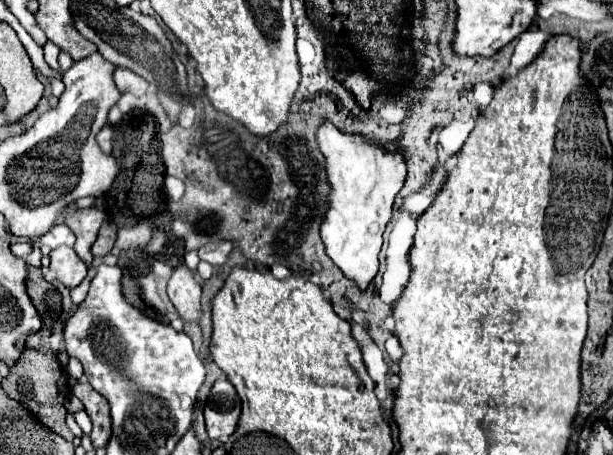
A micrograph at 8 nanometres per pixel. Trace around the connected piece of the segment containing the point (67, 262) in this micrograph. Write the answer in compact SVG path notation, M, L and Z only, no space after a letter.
M59 246L51 250L51 264L49 270L57 274L57 280L63 282L69 288L75 288L81 284L81 280L87 276L87 266L77 258L73 248Z

